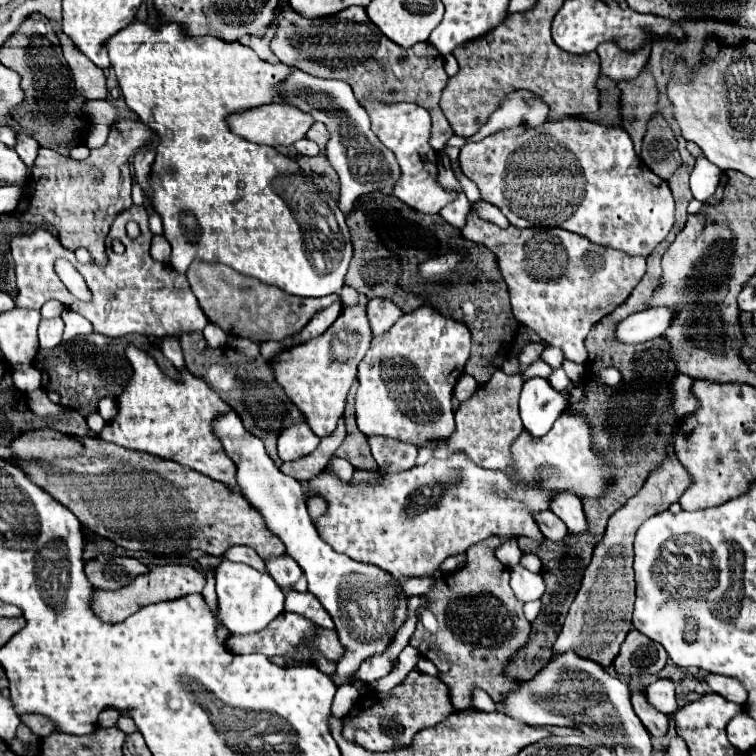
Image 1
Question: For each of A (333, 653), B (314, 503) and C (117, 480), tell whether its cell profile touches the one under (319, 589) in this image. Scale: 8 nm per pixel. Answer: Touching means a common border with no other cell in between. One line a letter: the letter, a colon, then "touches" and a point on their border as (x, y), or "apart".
A: touches (340, 644)
B: touches (308, 510)
C: touches (265, 521)

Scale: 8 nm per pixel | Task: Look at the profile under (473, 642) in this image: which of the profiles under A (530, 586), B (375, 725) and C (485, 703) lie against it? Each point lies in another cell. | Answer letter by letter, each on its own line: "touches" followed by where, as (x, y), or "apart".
A: touches (511, 587)
B: touches (448, 692)
C: touches (486, 693)

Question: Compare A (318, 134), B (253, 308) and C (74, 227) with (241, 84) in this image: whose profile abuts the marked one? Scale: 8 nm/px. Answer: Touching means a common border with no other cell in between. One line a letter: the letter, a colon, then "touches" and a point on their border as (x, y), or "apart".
A: apart
B: touches (260, 280)
C: touches (148, 127)

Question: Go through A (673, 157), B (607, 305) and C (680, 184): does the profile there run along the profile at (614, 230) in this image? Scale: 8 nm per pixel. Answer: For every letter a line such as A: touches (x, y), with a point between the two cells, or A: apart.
A: touches (651, 169)
B: touches (582, 235)
C: touches (674, 205)

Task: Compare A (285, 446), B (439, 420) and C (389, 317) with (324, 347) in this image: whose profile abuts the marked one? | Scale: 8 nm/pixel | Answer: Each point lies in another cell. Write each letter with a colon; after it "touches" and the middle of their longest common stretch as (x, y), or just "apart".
A: touches (312, 430)
B: touches (363, 357)
C: touches (368, 319)

